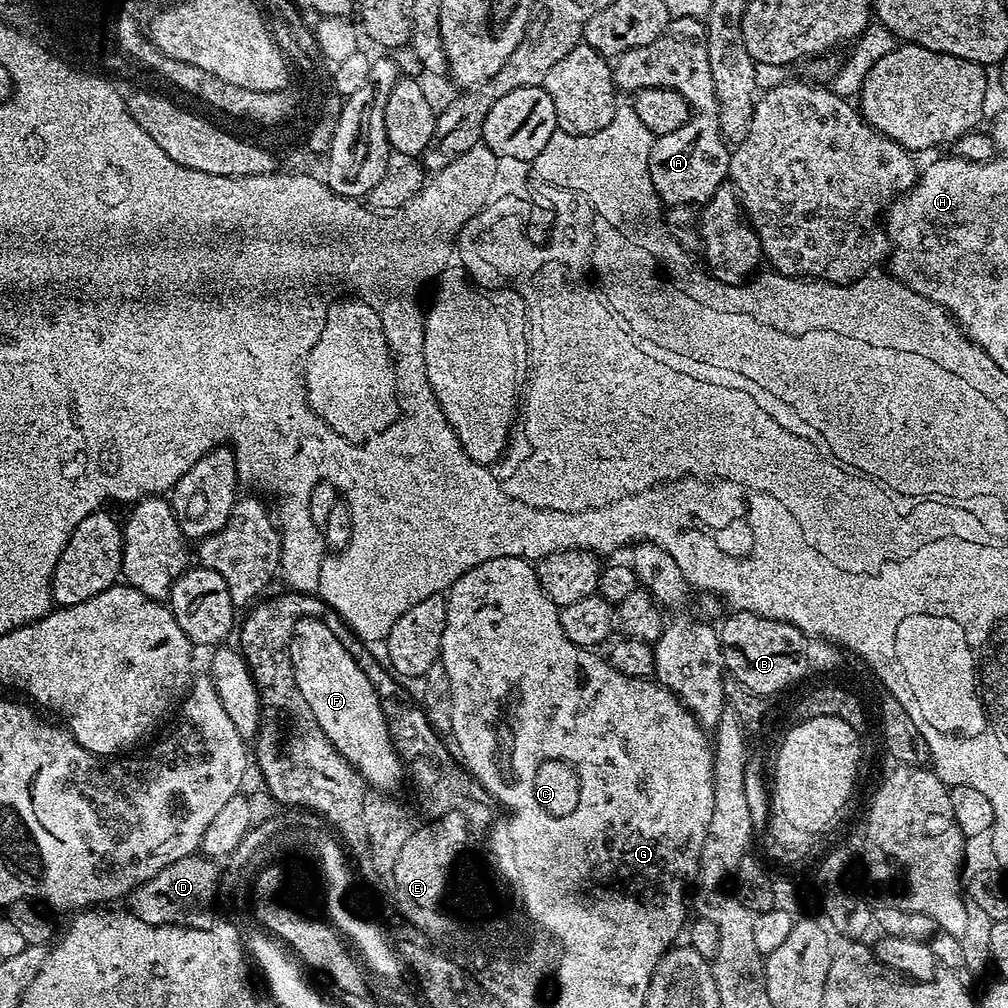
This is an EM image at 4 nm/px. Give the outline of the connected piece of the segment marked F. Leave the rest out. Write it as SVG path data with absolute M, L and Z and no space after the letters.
M307 616L297 622L288 649L294 666L294 682L298 682L306 706L310 706L318 726L322 726L322 734L330 738L338 754L360 773L369 789L381 788L381 793L391 793L391 788L398 787L406 775L406 768L392 743L382 696L372 685L373 677L364 672L354 656L334 638L326 622L318 618Z

